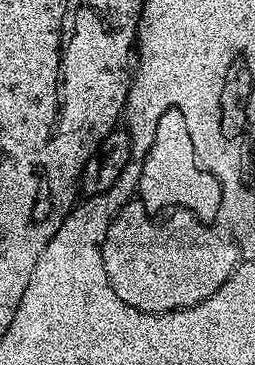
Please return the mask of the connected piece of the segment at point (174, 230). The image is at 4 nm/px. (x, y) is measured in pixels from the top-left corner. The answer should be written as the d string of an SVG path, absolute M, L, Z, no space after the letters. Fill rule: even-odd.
M120 201L120 209L112 209L112 217L108 217L108 225L104 225L104 237L100 237L100 245L96 245L96 249L100 249L100 269L104 269L104 281L108 281L112 297L116 297L124 309L140 313L140 317L180 311L202 301L204 297L224 287L238 267L234 241L220 221L194 215L174 205L152 209L150 205Z

